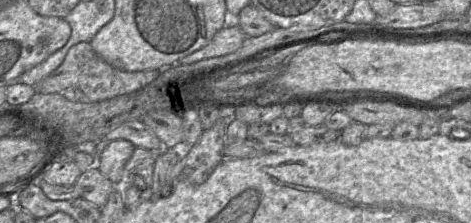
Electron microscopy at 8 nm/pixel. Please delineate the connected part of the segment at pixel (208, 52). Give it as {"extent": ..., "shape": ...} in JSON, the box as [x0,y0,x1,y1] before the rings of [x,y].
{"extent":[176,26,246,65],"shape":[[[238,26],[223,27],[205,47],[183,57],[176,64],[189,65],[203,59],[219,57],[238,50],[246,35]]]}

